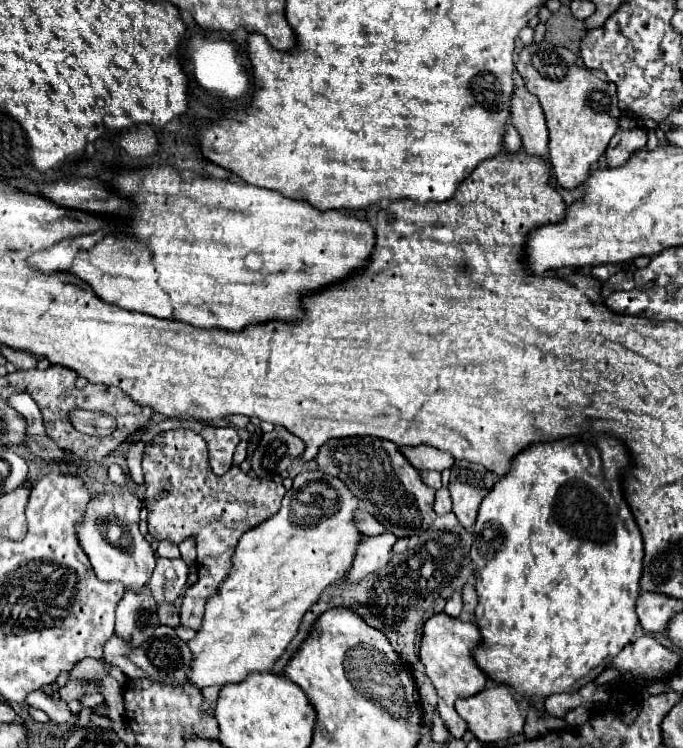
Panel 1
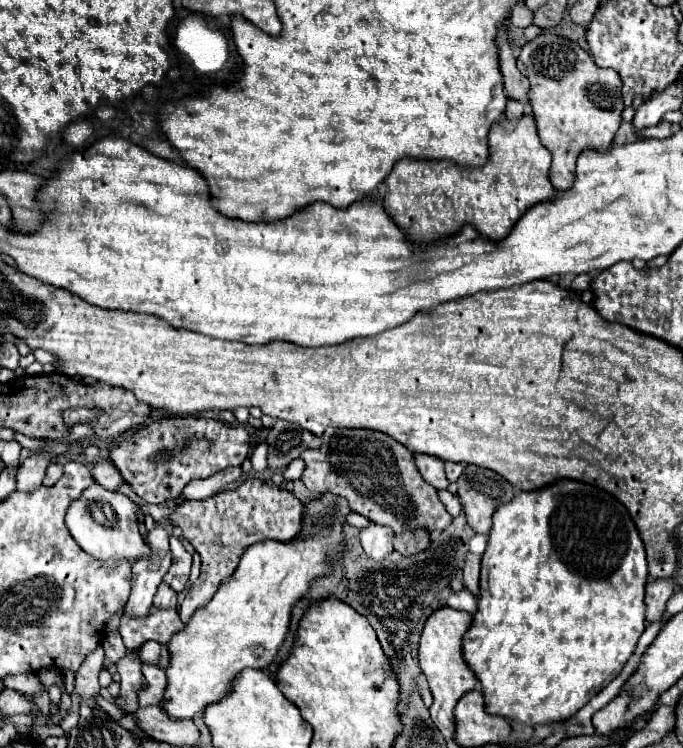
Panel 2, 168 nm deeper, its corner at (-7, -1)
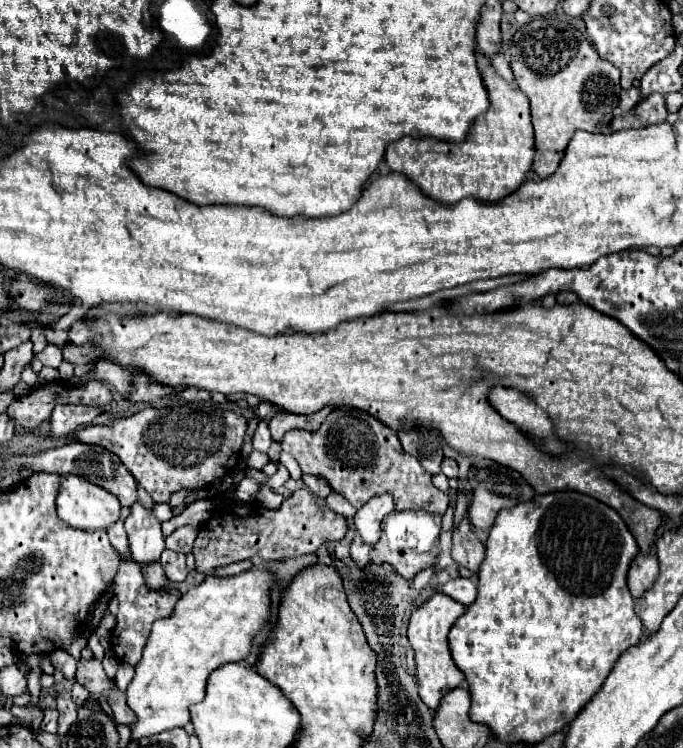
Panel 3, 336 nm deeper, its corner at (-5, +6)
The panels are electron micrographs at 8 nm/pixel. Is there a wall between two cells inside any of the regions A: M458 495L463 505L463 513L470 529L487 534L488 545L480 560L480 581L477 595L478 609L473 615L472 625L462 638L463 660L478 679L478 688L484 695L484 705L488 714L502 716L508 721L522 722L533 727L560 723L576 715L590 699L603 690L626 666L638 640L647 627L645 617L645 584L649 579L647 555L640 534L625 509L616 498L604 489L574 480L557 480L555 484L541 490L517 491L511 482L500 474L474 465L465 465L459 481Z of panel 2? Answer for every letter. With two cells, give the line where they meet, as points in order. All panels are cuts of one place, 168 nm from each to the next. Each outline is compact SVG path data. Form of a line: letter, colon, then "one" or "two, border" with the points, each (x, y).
A: two, border (517, 491), (508, 502), (501, 505), (492, 514), (491, 527), (487, 535)

